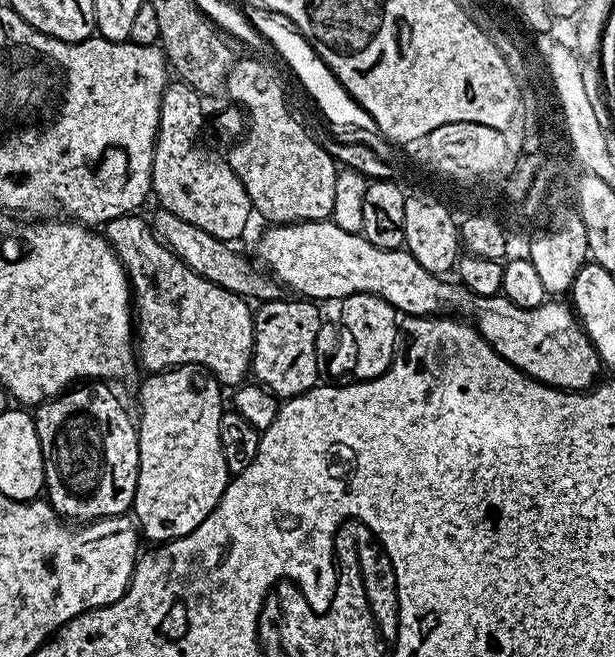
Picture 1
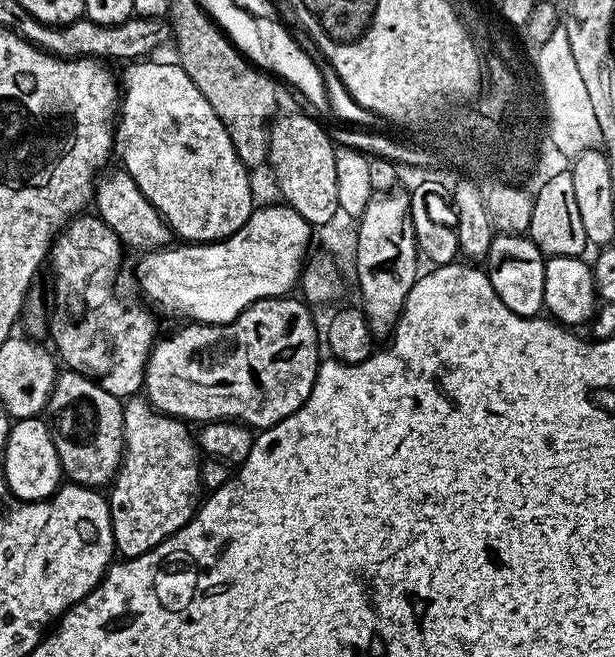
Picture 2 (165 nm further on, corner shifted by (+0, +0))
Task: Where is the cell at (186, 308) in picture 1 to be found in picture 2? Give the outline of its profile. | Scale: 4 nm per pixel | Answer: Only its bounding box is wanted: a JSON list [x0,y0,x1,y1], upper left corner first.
[48,214,158,398]

